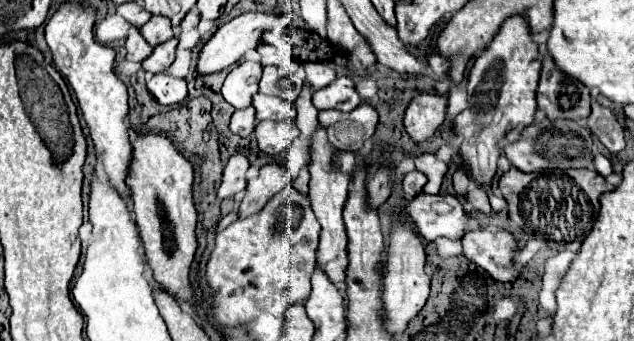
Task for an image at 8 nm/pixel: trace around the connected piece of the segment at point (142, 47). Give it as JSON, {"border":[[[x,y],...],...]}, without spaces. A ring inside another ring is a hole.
{"border":[[[134,26],[130,28],[130,34],[126,38],[124,48],[126,48],[126,60],[130,60],[130,62],[140,62],[140,60],[148,58],[152,54],[152,50],[154,50],[152,46],[146,44],[146,40],[140,34],[140,30],[134,28]]]}

